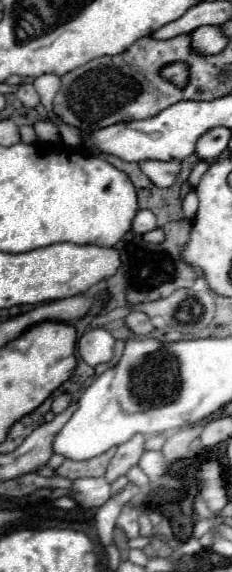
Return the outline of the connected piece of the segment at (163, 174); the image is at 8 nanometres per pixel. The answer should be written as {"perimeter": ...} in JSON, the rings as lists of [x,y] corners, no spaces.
{"perimeter":[[[141,161],[139,169],[157,185],[157,187],[169,187],[173,185],[181,163],[179,161]]]}

